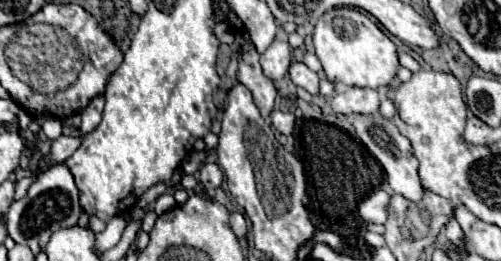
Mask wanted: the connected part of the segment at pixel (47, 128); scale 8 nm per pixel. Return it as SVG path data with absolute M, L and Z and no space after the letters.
M48 116L42 124L42 132L50 138L50 140L56 140L60 134L62 134L62 122L61 120L56 120L52 116Z

